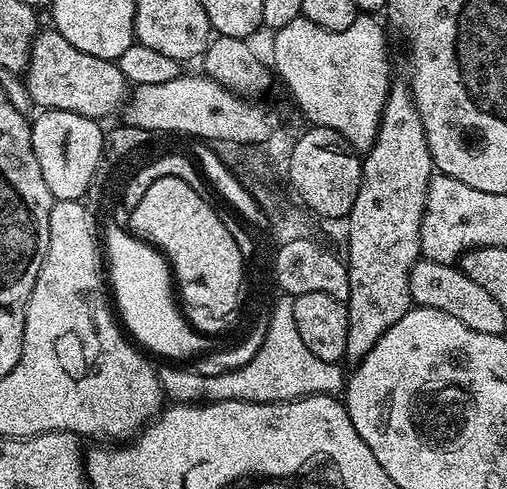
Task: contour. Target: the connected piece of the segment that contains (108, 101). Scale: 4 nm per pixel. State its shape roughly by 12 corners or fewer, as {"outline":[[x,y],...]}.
{"outline":[[37,33],[33,105],[97,122],[130,92],[119,63]]}

